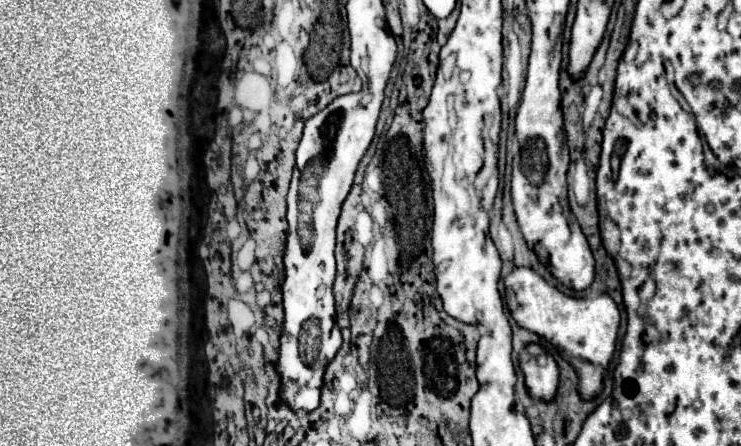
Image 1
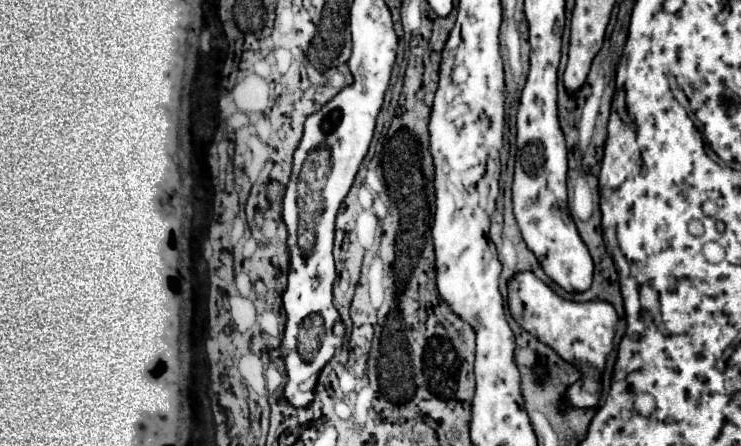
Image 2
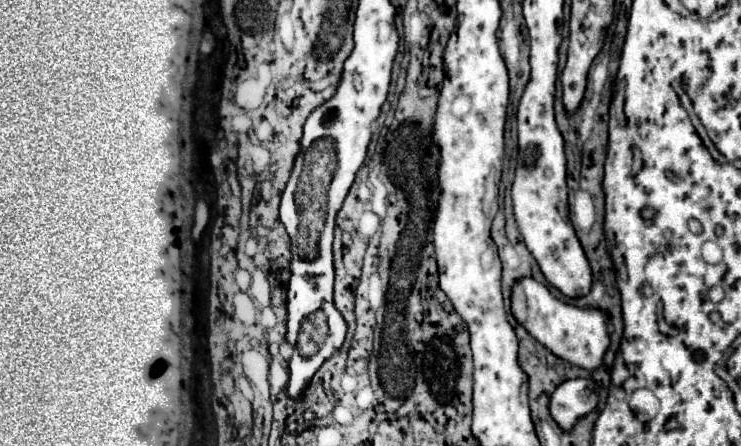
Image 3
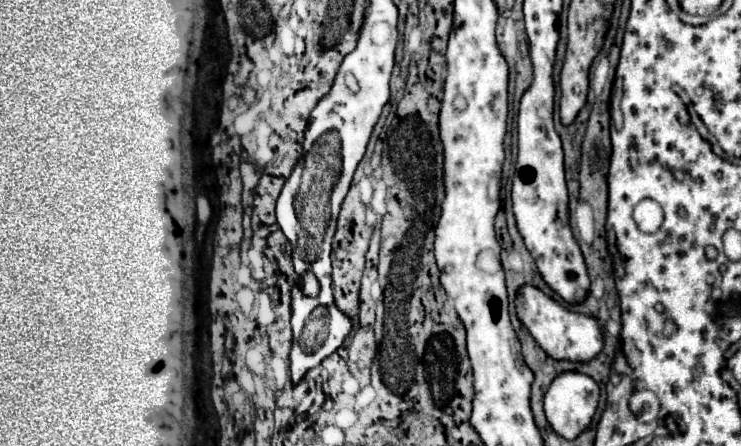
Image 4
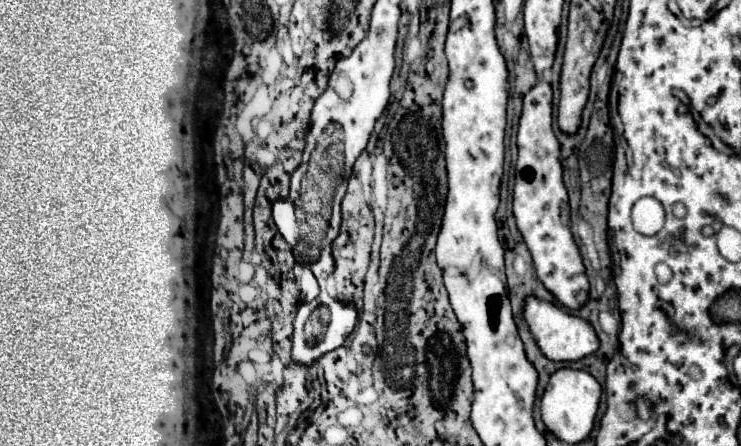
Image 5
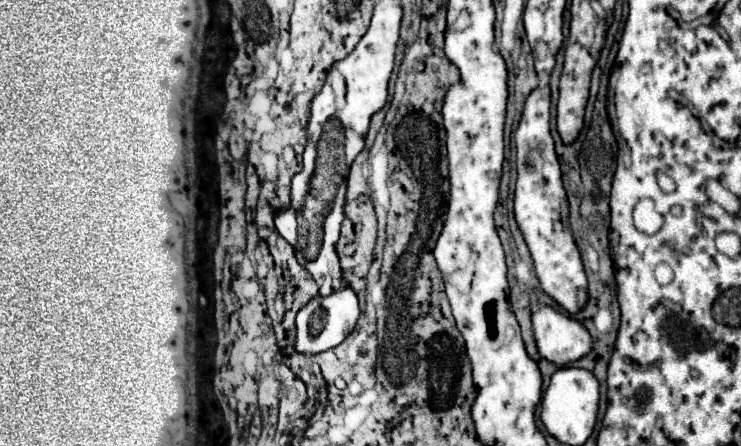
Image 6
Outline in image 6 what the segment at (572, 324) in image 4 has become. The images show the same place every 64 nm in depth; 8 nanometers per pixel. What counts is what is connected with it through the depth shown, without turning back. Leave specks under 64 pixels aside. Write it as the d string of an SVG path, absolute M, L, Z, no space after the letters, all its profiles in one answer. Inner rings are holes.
M540 306L532 314L532 324L540 356L556 366L576 362L592 350L588 330L578 320L550 306Z

